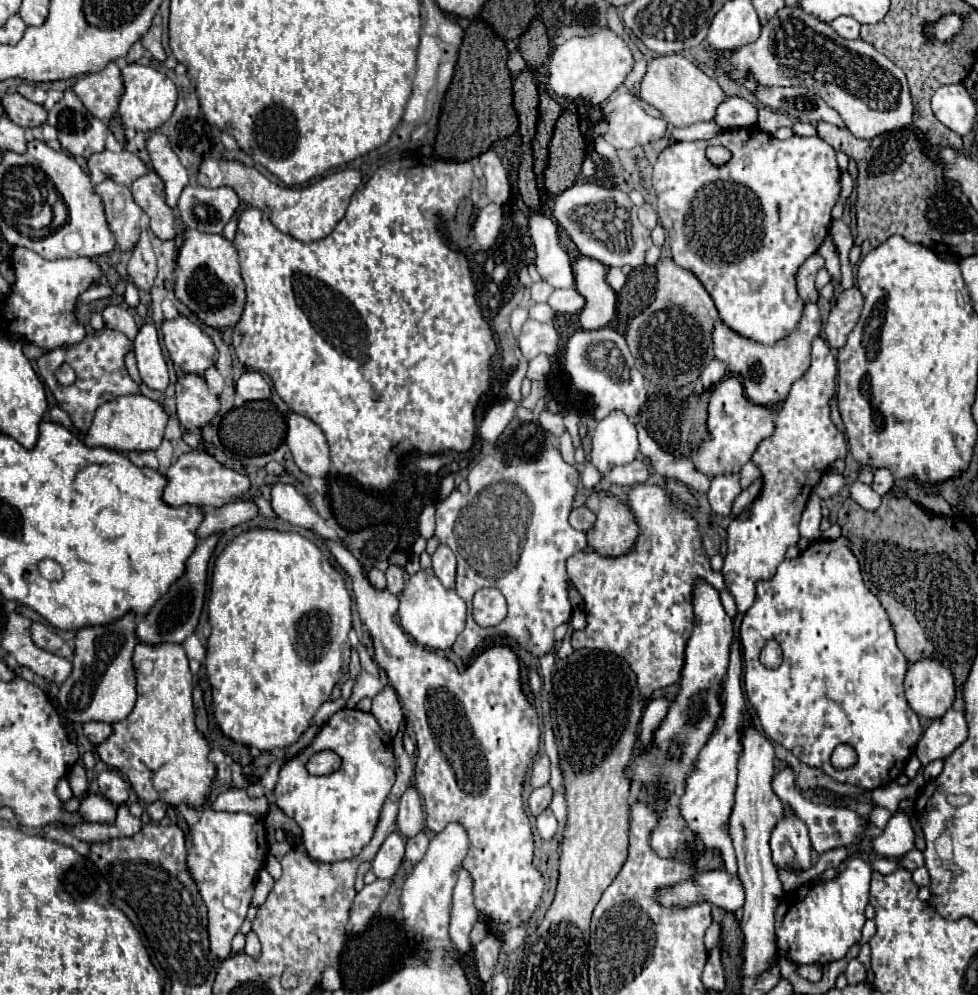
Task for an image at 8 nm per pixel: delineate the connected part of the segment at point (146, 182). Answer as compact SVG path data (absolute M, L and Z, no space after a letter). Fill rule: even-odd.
M150 171L150 173L142 175L140 179L136 179L130 185L130 191L132 191L134 201L150 217L150 227L156 233L156 237L162 239L162 241L174 239L176 237L176 231L172 227L174 213L164 203L164 183L162 183L162 179L154 171ZM158 187L160 187L160 193L158 193Z

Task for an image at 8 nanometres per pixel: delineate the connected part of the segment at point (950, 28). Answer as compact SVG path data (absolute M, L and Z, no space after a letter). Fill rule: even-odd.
M946 15L928 31L928 35L936 37L940 41L948 41L950 37L954 37L960 31L960 27L962 27L962 19L958 15Z

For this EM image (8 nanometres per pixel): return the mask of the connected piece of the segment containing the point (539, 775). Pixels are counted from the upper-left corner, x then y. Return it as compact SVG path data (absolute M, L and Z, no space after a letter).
M542 755L532 767L532 787L542 787L550 781L550 759Z

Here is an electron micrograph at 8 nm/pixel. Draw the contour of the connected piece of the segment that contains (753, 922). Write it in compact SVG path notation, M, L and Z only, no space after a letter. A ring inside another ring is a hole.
M740 727L740 759L738 759L738 787L736 803L730 815L730 837L734 841L738 859L738 877L746 889L744 919L740 921L744 943L742 943L742 979L756 979L772 965L776 965L776 937L774 937L774 909L784 895L782 883L778 881L776 865L770 855L770 835L776 823L784 817L786 807L770 787L774 775L774 747L754 727Z

